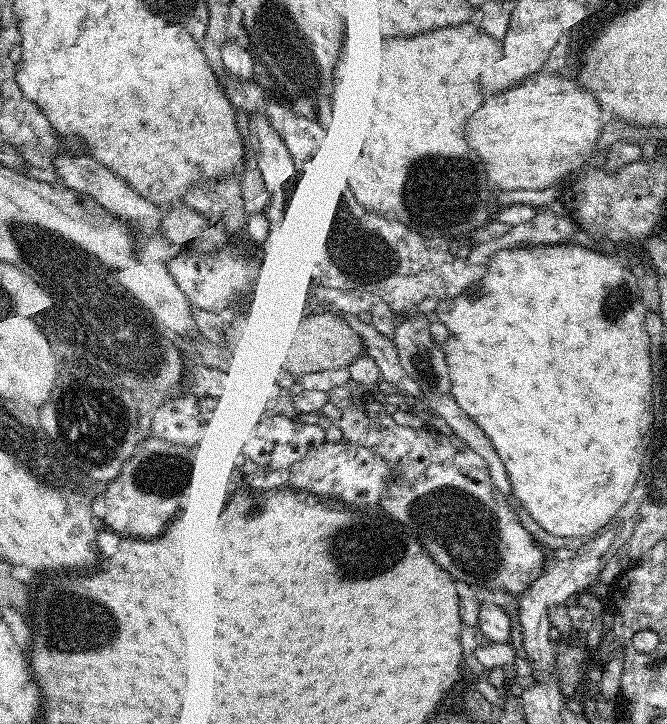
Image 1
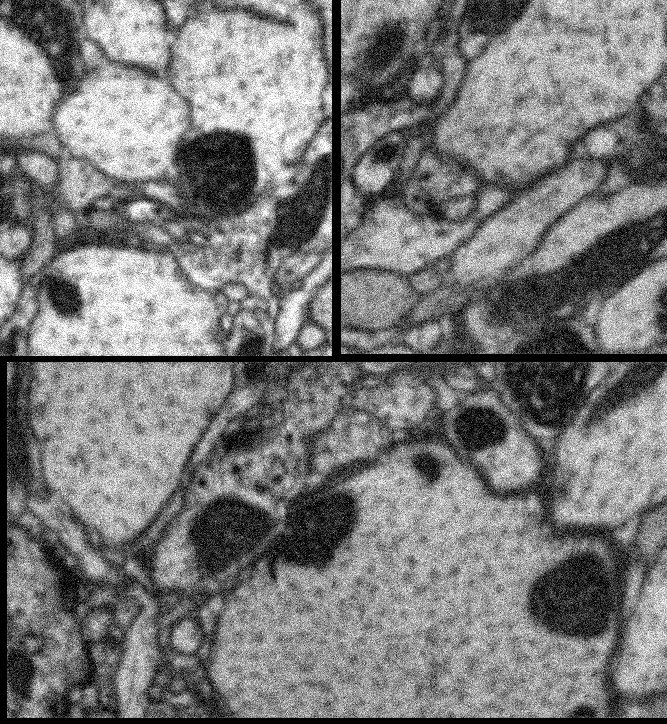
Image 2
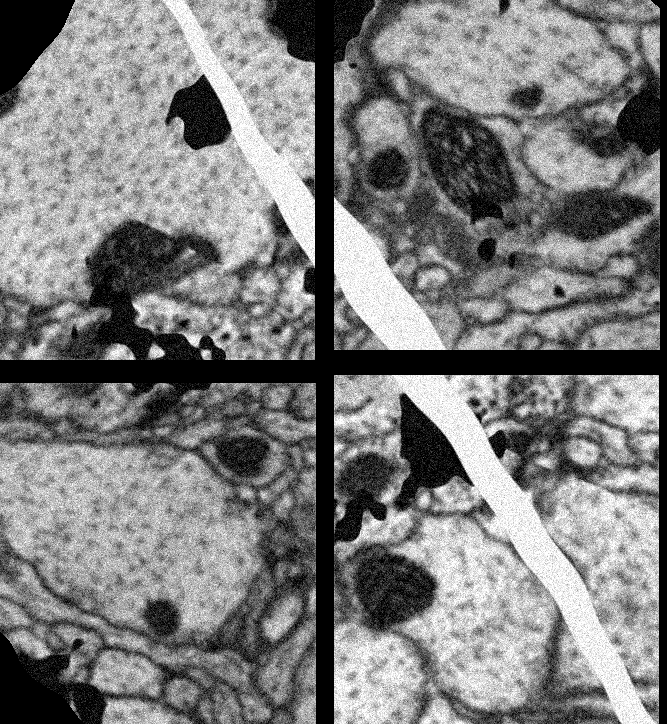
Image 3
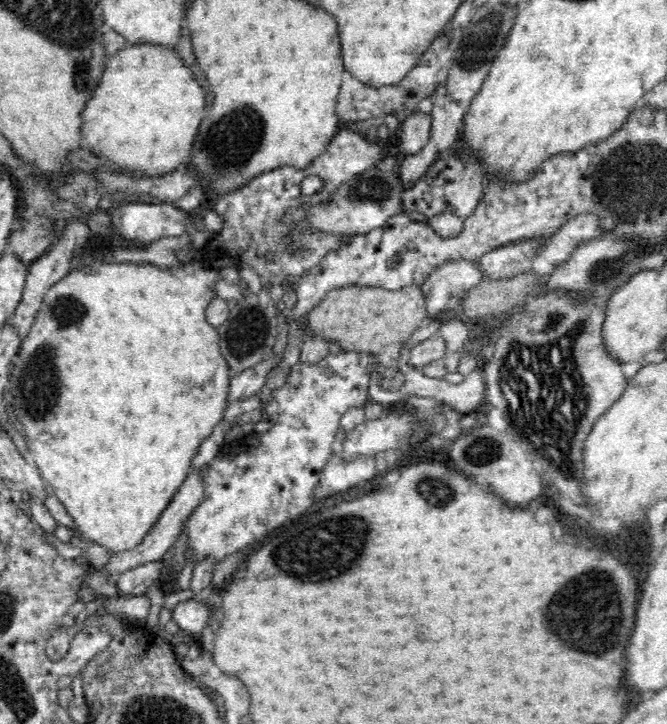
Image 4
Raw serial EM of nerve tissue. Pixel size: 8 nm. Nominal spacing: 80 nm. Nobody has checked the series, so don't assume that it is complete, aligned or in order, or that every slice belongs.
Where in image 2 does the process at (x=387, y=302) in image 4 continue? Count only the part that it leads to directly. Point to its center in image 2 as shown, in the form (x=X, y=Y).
(x=370, y=300)

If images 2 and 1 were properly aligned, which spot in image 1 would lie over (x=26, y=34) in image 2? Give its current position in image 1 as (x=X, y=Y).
(x=612, y=29)

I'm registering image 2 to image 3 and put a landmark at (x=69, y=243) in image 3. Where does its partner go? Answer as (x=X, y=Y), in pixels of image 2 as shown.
(x=291, y=595)

